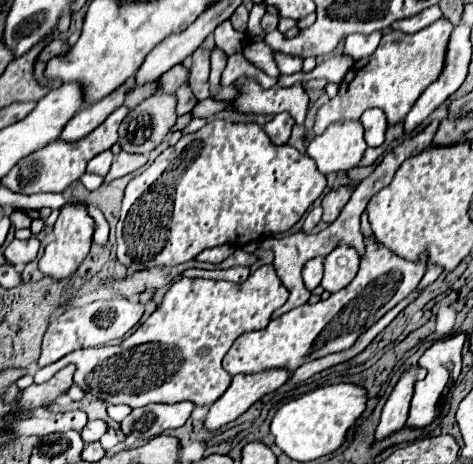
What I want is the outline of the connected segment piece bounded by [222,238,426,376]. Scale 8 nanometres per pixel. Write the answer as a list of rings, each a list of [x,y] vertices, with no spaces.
[[[364,238],[364,246],[366,250],[360,258],[360,270],[346,288],[332,294],[328,300],[298,306],[288,314],[270,320],[264,330],[240,334],[224,356],[224,370],[232,376],[262,372],[268,368],[296,370],[304,362],[348,350],[364,330],[368,330],[378,318],[416,290],[424,276],[426,254],[422,254],[422,260],[414,264],[390,252],[376,238]]]

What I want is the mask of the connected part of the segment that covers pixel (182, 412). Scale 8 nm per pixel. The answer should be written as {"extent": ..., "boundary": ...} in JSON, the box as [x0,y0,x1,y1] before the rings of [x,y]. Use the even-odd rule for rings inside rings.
{"extent":[120,402,194,440],"boundary":[[[192,402],[178,404],[148,404],[144,408],[134,408],[122,422],[120,430],[126,436],[136,436],[142,440],[154,438],[170,428],[180,428],[190,412],[194,410]]]}

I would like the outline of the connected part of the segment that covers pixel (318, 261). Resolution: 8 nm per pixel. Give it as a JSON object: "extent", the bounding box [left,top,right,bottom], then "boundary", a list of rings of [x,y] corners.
{"extent":[302,256,324,290],"boundary":[[[316,256],[316,258],[312,258],[304,264],[302,278],[304,278],[304,286],[308,290],[314,290],[320,284],[320,280],[322,280],[322,262],[324,262],[324,258]]]}

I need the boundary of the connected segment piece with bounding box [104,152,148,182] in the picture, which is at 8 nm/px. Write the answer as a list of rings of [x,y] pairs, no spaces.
[[[120,152],[120,154],[114,158],[114,164],[112,164],[110,172],[106,174],[104,182],[112,182],[112,180],[116,180],[116,178],[122,178],[122,176],[126,176],[126,174],[132,174],[132,172],[136,172],[138,168],[142,168],[146,162],[148,162],[148,156],[146,156],[146,154]]]

